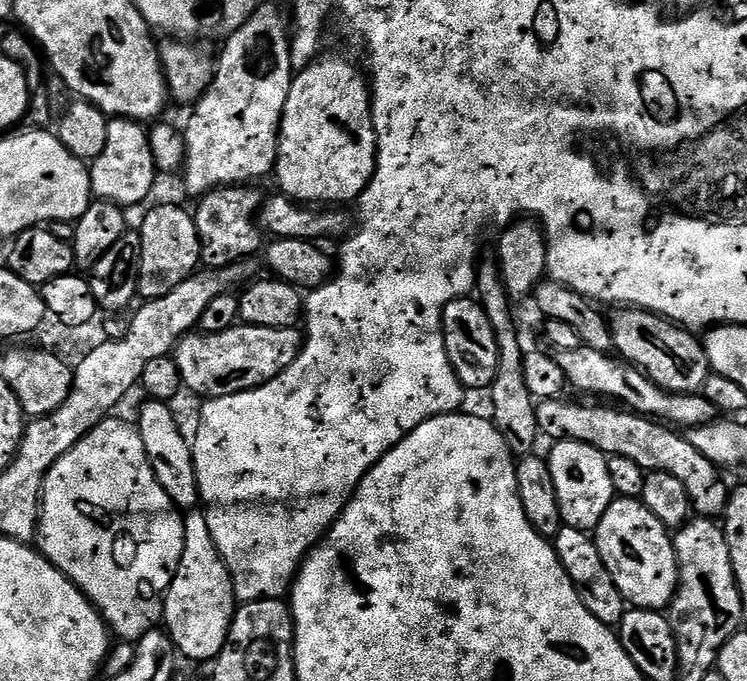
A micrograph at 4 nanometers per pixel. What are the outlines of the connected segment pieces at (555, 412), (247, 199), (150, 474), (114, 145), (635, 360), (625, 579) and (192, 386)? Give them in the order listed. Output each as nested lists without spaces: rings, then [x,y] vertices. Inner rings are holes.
[[[568,399],[541,400],[537,403],[538,426],[545,437],[549,436],[549,441],[577,440],[594,446],[607,457],[630,458],[630,462],[638,462],[645,473],[674,474],[674,478],[686,486],[686,494],[692,501],[692,512],[696,516],[723,517],[724,509],[728,506],[730,488],[720,481],[721,469],[702,458],[702,454],[690,446],[687,435],[631,410],[621,410],[616,406],[599,408],[596,404],[575,404]]]
[[[225,186],[216,188],[212,192],[205,192],[199,197],[197,208],[194,208],[196,229],[200,239],[200,258],[209,269],[219,270],[240,262],[243,256],[252,256],[259,253],[261,229],[258,227],[258,213],[262,203],[262,196],[255,192],[252,186]]]
[[[115,418],[103,420],[69,452],[62,454],[58,462],[54,462],[44,479],[35,543],[44,557],[51,563],[58,562],[58,565],[64,564],[62,558],[74,548],[80,554],[88,554],[86,560],[98,560],[100,556],[100,566],[68,566],[74,574],[78,574],[76,578],[69,578],[69,581],[79,588],[90,588],[88,593],[82,590],[82,594],[99,610],[101,618],[108,624],[111,635],[117,641],[139,641],[145,632],[153,631],[163,621],[164,595],[168,593],[184,549],[184,517],[176,509],[170,494],[158,486],[158,478],[154,478],[154,470],[150,470],[142,438],[129,421],[127,424]],[[60,526],[64,526],[66,532],[64,540],[60,540]],[[116,554],[122,554],[122,560],[114,560]]]
[[[112,118],[106,130],[106,148],[100,157],[91,161],[90,175],[93,193],[112,204],[129,206],[140,204],[152,192],[158,169],[149,144],[149,133],[143,123],[123,118]]]
[[[620,306],[613,312],[616,313],[610,316],[612,347],[619,359],[627,360],[639,372],[645,372],[659,388],[667,392],[689,396],[703,389],[710,369],[708,355],[699,335],[644,308]]]
[[[613,499],[602,514],[602,522],[594,530],[594,539],[614,586],[624,595],[632,608],[664,610],[671,605],[680,585],[680,567],[676,561],[676,548],[672,545],[669,529],[664,527],[651,510],[640,500]]]
[[[237,323],[235,328],[222,330],[218,334],[210,334],[193,330],[176,341],[174,359],[180,371],[180,383],[199,398],[222,398],[233,396],[239,392],[248,392],[251,388],[262,386],[272,381],[278,374],[284,372],[295,362],[303,348],[303,333],[297,328],[276,328],[254,326],[253,324]]]

